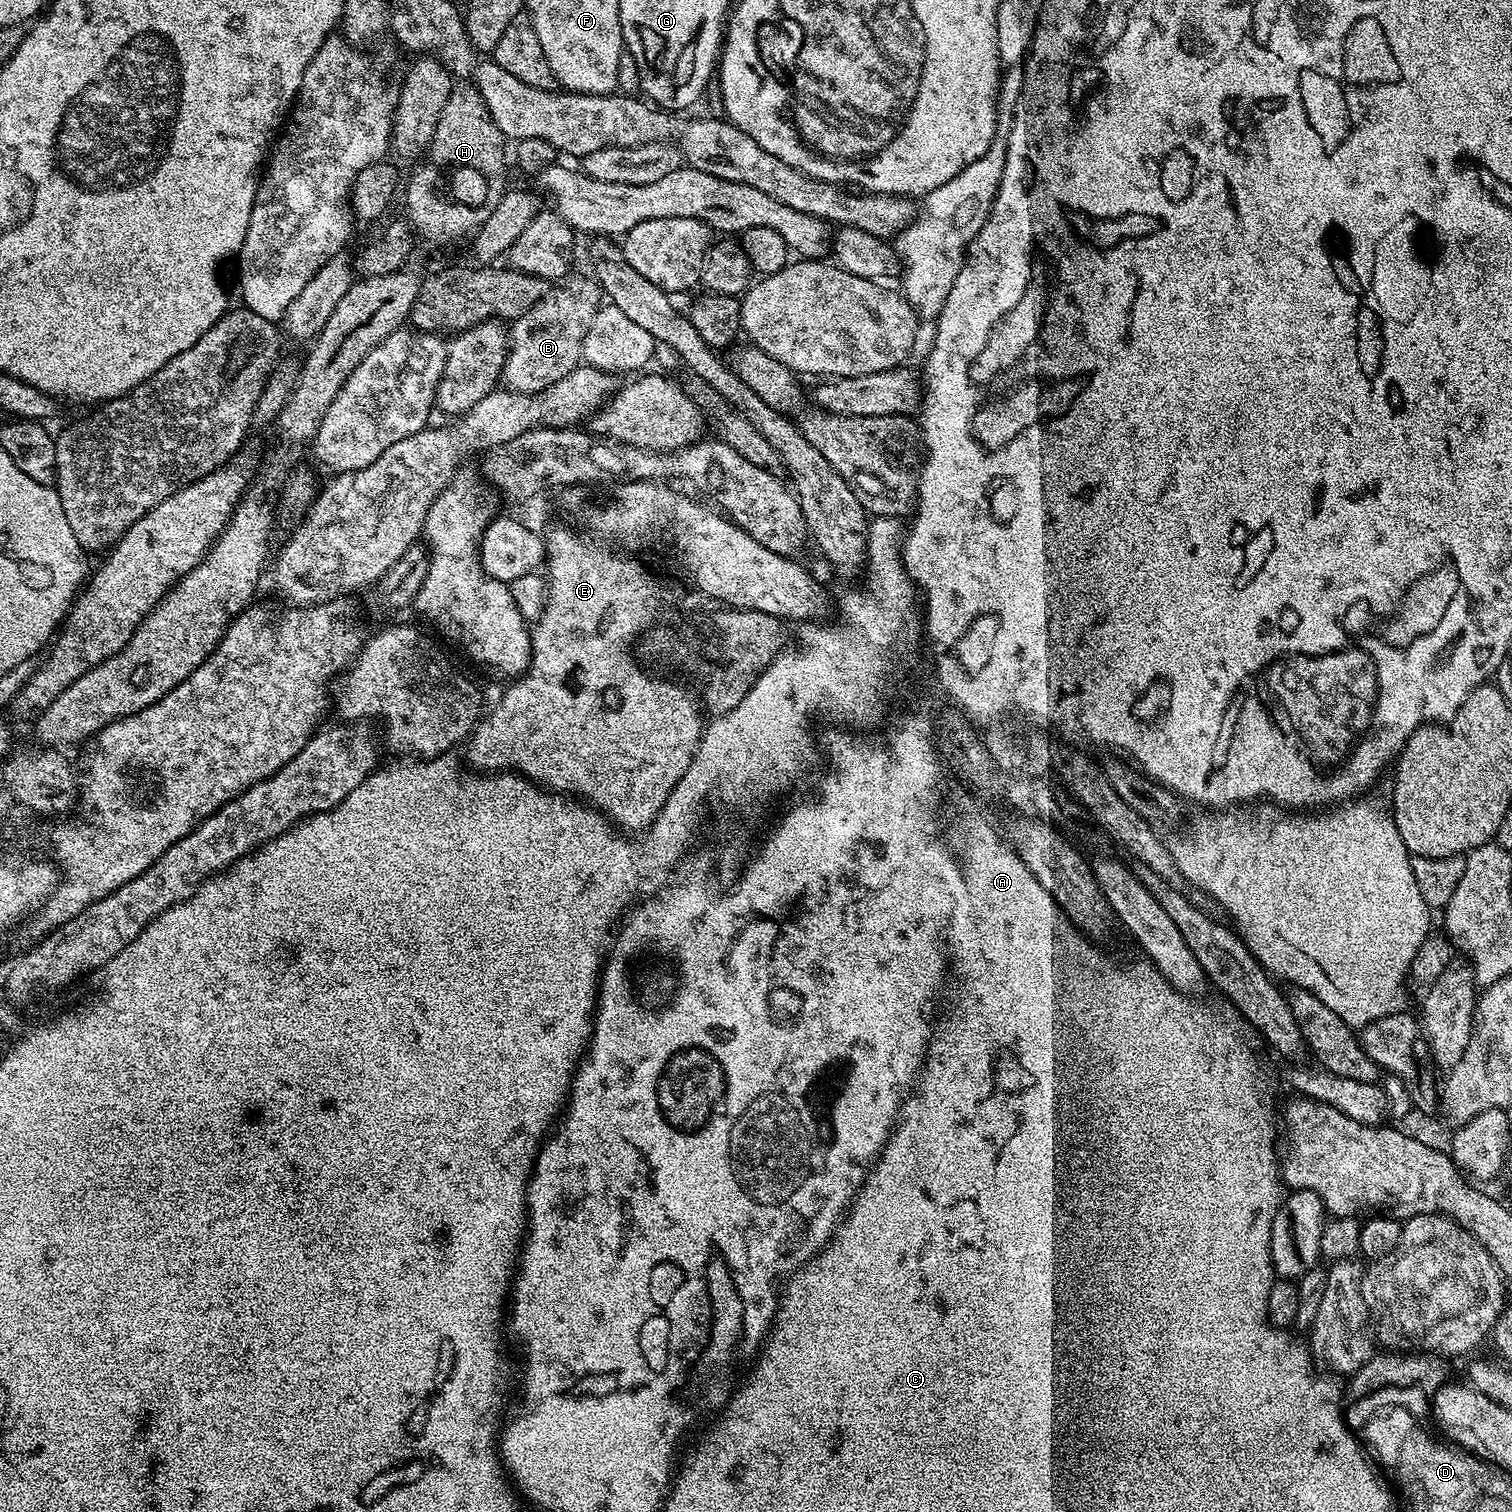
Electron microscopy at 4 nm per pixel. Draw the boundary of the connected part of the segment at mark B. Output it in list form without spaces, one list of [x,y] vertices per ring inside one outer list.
[[[582,290],[550,292],[525,316],[513,321],[508,330],[509,348],[500,375],[505,382],[503,385],[513,393],[534,394],[577,368],[583,359],[582,342],[597,307],[598,302]]]

